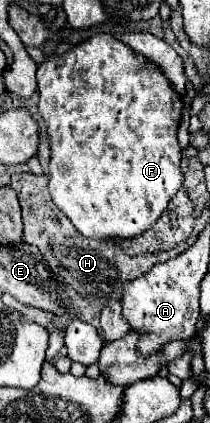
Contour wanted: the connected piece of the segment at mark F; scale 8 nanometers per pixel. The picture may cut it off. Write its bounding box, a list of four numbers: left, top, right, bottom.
[36,34,184,240]

